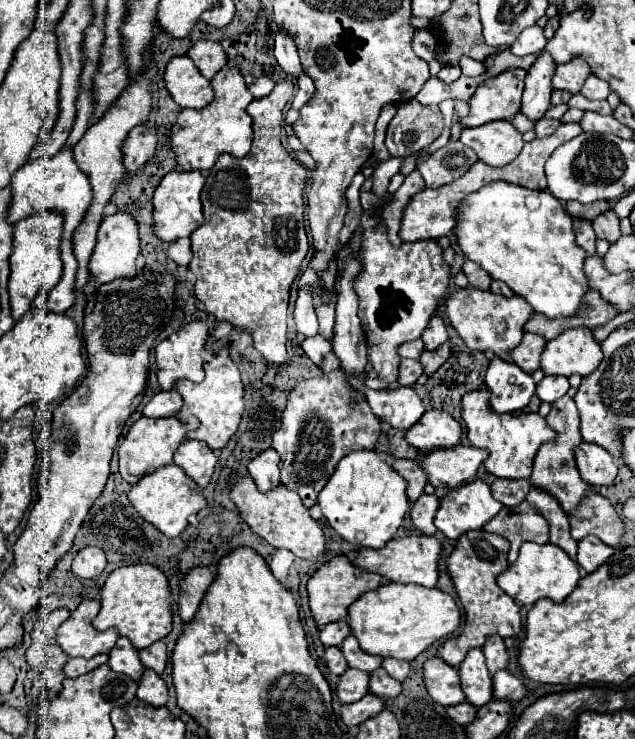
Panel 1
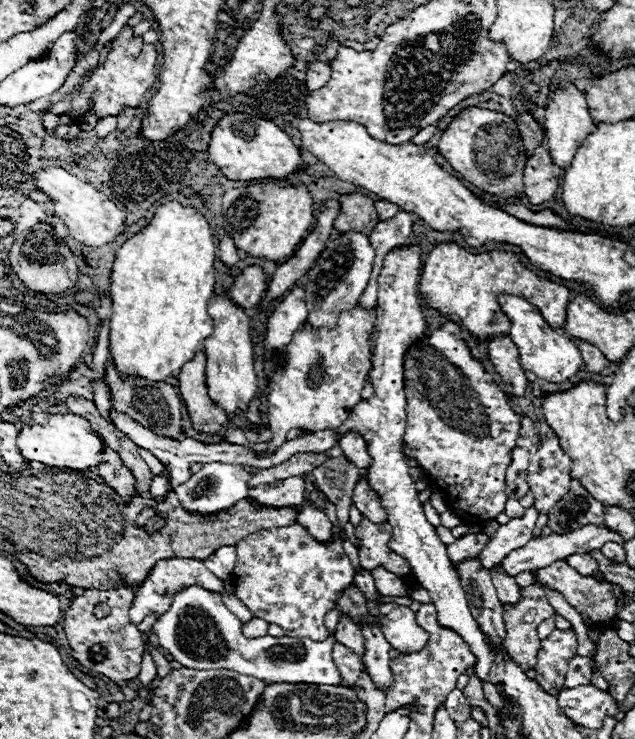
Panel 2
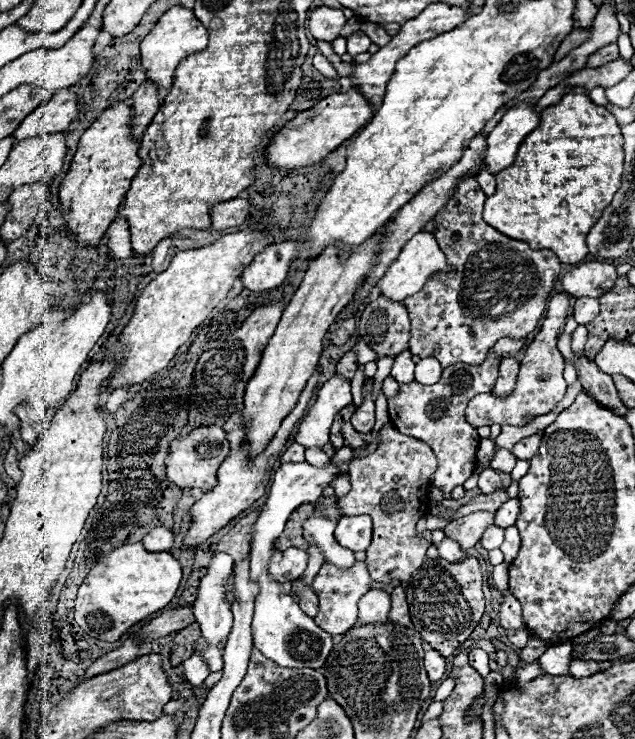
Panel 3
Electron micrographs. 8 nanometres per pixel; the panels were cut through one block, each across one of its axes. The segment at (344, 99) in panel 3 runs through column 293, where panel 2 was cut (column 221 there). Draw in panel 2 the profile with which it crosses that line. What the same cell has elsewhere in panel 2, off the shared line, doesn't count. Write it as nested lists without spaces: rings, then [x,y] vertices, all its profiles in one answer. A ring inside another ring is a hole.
[[[240,112],[226,114],[214,126],[212,140],[208,146],[208,156],[228,180],[236,182],[266,180],[266,178],[286,180],[290,174],[306,168],[300,148],[294,146],[294,142],[286,132],[282,132],[276,124],[268,120]]]

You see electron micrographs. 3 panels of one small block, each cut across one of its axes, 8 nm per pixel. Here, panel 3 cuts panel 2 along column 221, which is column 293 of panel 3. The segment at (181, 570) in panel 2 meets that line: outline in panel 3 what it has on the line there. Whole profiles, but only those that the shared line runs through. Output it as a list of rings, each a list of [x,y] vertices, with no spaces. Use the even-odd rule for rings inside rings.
[[[302,578],[292,580],[292,592],[298,594],[302,612],[314,618],[314,616],[318,614],[318,596],[316,596],[316,592],[314,592],[310,586],[306,586],[306,584],[302,582]]]

